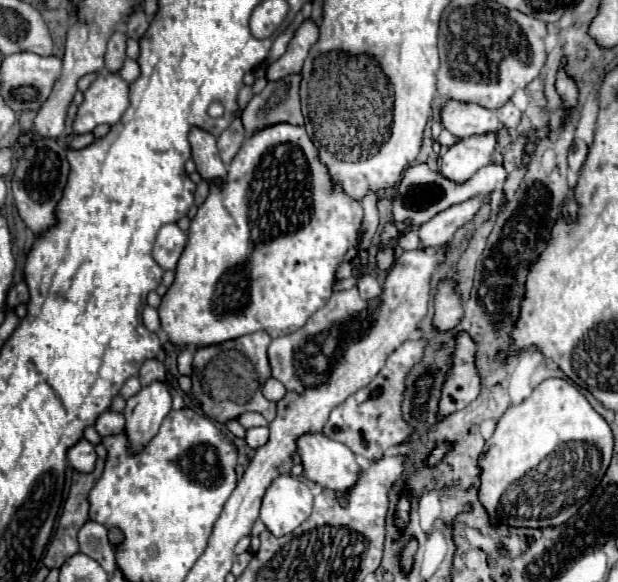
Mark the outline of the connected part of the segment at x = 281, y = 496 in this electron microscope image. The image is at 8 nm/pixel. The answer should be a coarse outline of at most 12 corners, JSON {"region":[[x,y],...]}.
{"region":[[283,473],[259,517],[275,537],[311,515],[311,489]]}

